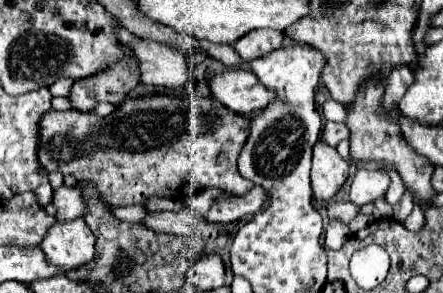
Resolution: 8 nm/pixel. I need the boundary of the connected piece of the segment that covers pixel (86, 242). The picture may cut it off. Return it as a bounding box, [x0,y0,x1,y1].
[41,218,95,272]

